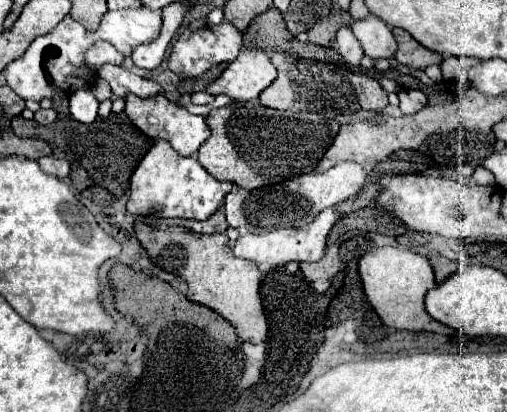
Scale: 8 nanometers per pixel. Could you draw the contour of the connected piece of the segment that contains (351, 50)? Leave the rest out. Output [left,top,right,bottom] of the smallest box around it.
[337,28,363,66]

